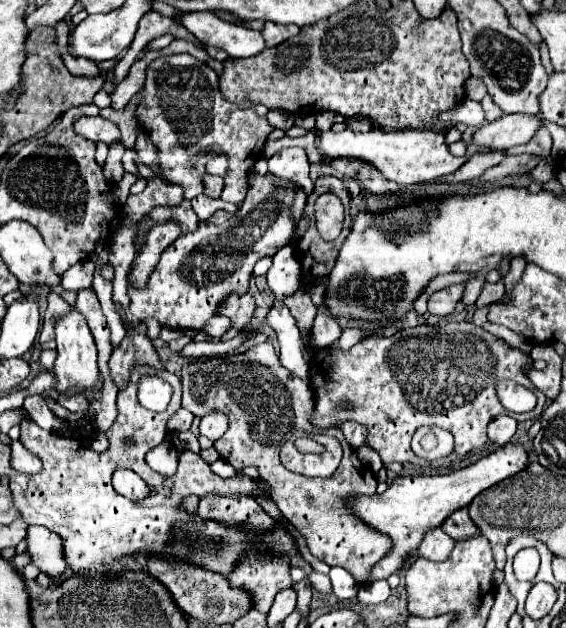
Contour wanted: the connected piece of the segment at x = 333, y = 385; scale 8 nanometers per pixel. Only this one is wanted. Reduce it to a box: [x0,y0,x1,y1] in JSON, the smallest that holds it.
[310,321,546,465]

